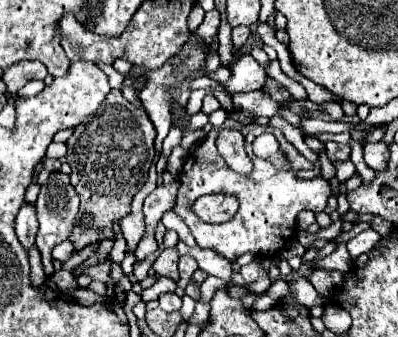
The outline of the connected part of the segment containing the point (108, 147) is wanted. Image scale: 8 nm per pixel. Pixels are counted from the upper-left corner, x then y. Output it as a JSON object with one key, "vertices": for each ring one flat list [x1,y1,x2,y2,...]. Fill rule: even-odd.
{"vertices":[[110,90,90,120,84,120,78,128,74,128,74,134,66,144,68,164,72,166,70,182,82,200,78,220,84,212,94,216,90,230,80,230,76,220,74,232,70,234,70,242,74,242,76,250,96,240,100,242,106,238,116,238,112,224,130,214,130,202,146,182,146,174,154,156,154,138,156,130,154,124,150,124,144,108,134,108,120,90]]}

